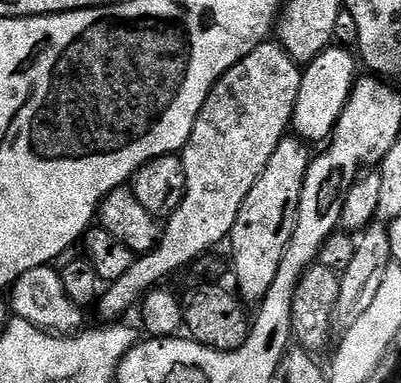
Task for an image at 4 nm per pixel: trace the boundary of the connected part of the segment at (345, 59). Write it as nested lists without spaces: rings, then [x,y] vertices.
[[[330,45],[324,52],[320,52],[320,56],[305,63],[302,70],[292,130],[297,137],[310,144],[322,141],[325,143],[333,135],[344,108],[350,103],[350,94],[354,91],[354,84],[360,77],[359,59],[355,55],[354,59],[344,47],[338,45]]]

